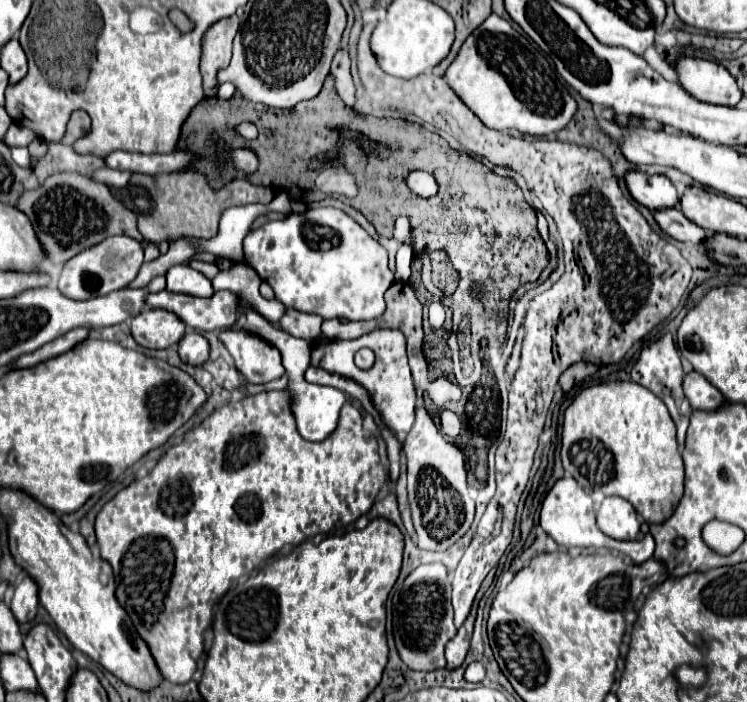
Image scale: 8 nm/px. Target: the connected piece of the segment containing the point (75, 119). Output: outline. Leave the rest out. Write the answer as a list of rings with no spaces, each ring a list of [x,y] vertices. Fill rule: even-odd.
[[[76,110],[76,112],[72,112],[72,116],[68,120],[66,134],[60,142],[62,144],[74,144],[74,140],[78,140],[80,136],[84,136],[88,132],[88,128],[90,128],[90,118],[86,116],[84,110]]]

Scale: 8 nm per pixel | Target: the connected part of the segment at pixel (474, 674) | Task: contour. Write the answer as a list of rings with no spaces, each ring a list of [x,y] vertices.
[[[472,662],[472,664],[468,664],[468,668],[466,668],[466,672],[464,672],[464,678],[466,678],[468,682],[478,684],[478,682],[482,682],[484,674],[486,674],[484,666],[482,666],[480,662]]]

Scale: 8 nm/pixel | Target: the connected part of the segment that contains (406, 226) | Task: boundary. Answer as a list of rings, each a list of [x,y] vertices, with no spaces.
[[[399,216],[394,225],[393,237],[400,242],[410,234],[411,226],[409,219],[406,216]]]

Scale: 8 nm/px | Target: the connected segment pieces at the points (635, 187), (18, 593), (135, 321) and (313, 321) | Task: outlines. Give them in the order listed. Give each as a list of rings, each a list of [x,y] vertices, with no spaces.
[[[628,170],[624,174],[624,182],[626,182],[630,196],[638,204],[642,204],[650,210],[662,210],[662,208],[676,206],[680,200],[672,182],[660,174],[646,176],[640,170]]]
[[[26,576],[14,590],[14,598],[10,602],[10,608],[20,624],[32,622],[36,618],[36,608],[38,608],[38,586],[36,582]]]
[[[144,308],[138,316],[132,318],[130,330],[132,330],[134,340],[140,346],[146,346],[146,348],[168,348],[168,346],[178,344],[178,340],[186,332],[186,326],[172,312]]]
[[[286,308],[284,316],[278,320],[278,326],[284,332],[292,334],[294,338],[302,338],[302,340],[318,338],[320,336],[320,324],[322,324],[322,316],[298,312],[294,308]]]

